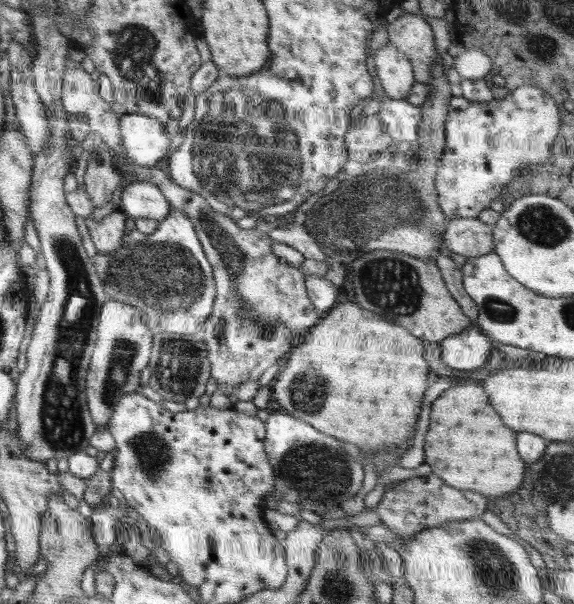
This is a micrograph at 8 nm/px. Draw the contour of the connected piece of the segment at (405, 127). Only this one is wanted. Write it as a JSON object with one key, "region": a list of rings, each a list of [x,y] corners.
{"region":[[[384,98],[380,102],[379,112],[382,128],[393,142],[411,142],[418,139],[418,127],[422,119],[422,110],[406,99]]]}

